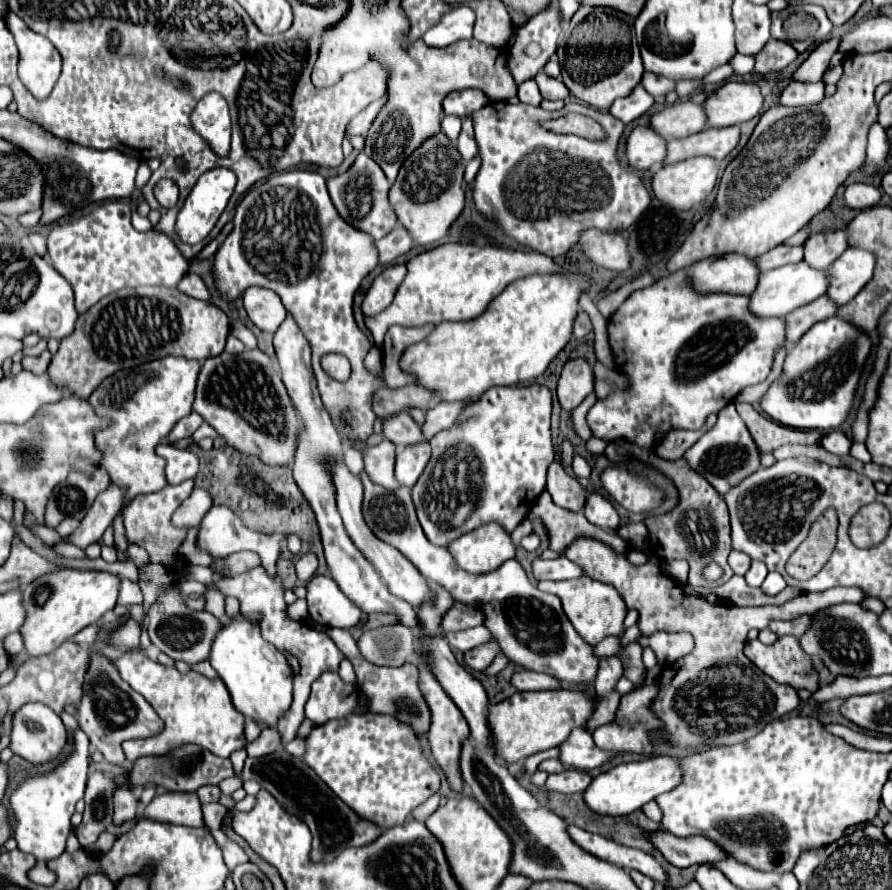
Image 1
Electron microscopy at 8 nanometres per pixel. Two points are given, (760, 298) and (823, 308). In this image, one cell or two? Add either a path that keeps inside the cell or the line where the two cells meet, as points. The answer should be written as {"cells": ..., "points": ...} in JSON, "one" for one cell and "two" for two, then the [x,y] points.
{"cells":"two","points":[[784,318],[795,309],[808,305],[819,297],[824,296]]}

